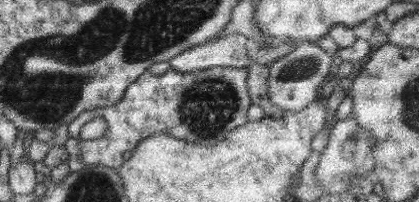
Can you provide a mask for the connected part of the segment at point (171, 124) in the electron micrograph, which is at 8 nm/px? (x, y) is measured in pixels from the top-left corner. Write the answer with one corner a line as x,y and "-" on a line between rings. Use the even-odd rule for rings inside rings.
211,67
191,73
169,69
162,75
145,71
129,85
118,102
104,108
85,110
68,123
69,138
78,139
80,159
85,165
101,164
117,170
147,136
167,134
197,145
215,145
223,141
233,128
248,122
247,111
252,103
247,73
246,67
-
97,117
107,123
103,136
94,140
81,139
83,125

